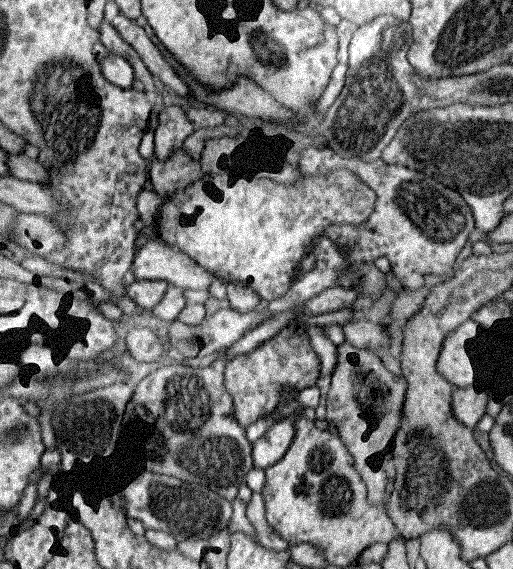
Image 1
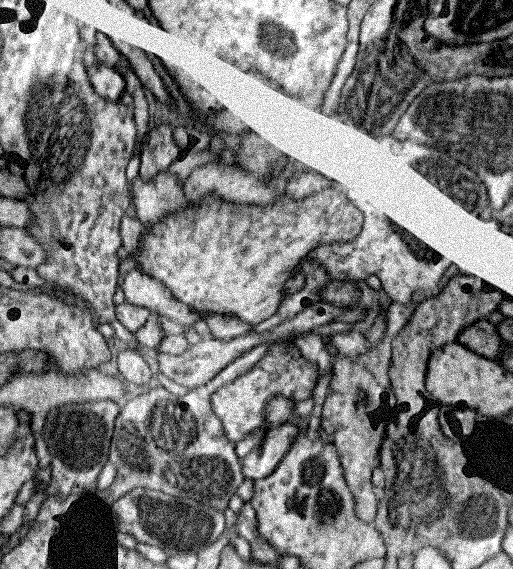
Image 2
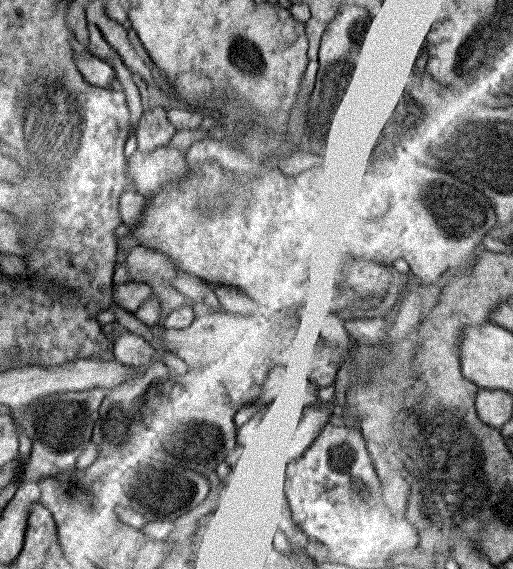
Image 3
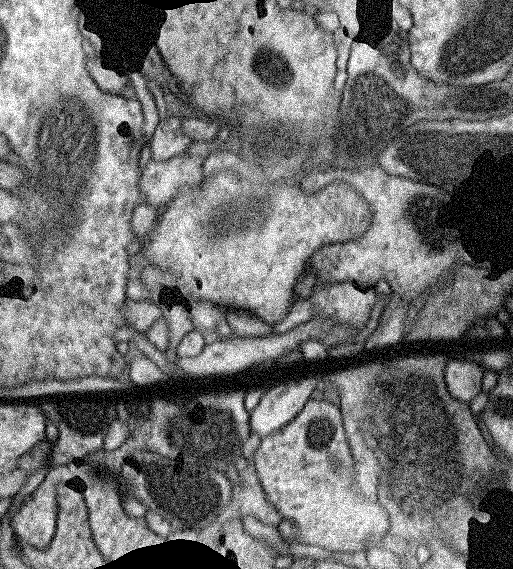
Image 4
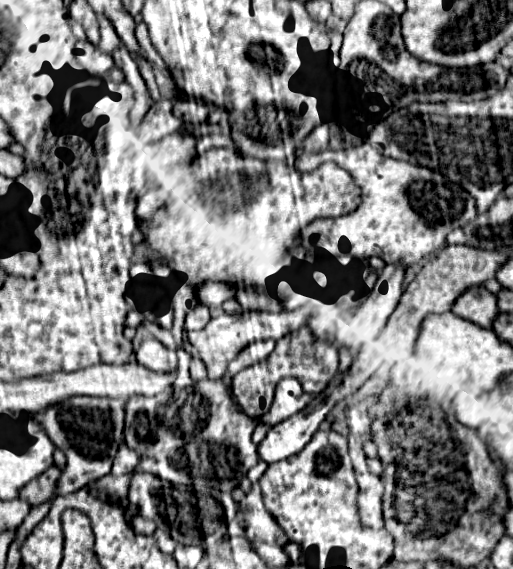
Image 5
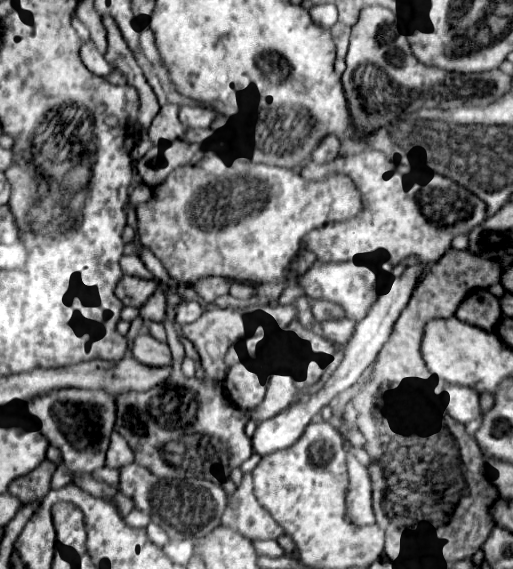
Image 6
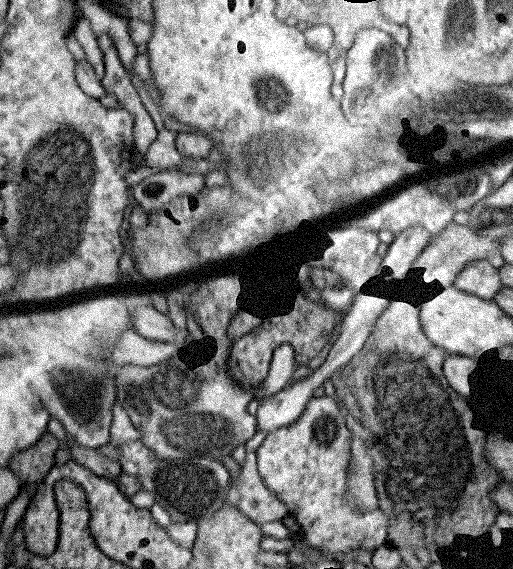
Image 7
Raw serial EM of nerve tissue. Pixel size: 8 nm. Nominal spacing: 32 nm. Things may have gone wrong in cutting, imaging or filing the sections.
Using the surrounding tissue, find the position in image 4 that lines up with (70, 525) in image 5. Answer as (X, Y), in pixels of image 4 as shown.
(63, 497)

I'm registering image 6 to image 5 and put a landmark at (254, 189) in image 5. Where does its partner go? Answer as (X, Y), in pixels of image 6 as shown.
(261, 195)

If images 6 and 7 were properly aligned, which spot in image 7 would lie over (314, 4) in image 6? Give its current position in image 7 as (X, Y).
(310, 25)

